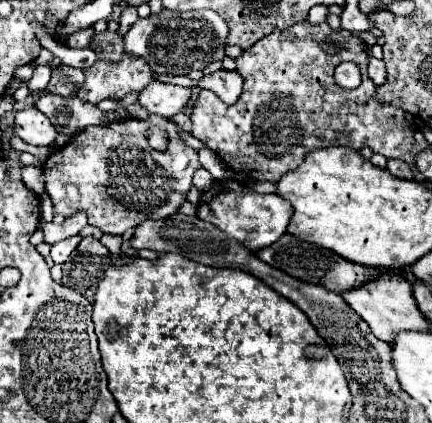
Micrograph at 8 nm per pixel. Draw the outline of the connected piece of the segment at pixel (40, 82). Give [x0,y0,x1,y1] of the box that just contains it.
[28,56,60,94]

